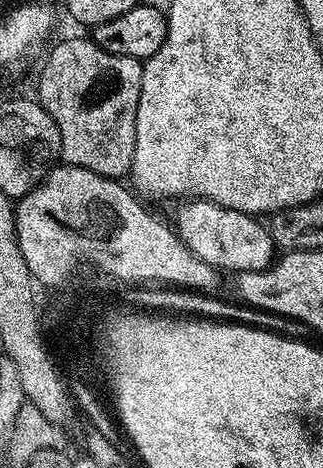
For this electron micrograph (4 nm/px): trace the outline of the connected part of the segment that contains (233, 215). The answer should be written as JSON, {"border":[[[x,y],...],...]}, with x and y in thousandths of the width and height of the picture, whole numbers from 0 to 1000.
{"border":[[[604,423],[560,434],[539,457],[536,489],[557,511],[619,556],[656,564],[666,577],[697,581],[724,577],[811,577],[833,568],[854,549],[854,524],[833,489],[811,483],[796,464],[718,444],[693,444],[635,423]]]}

